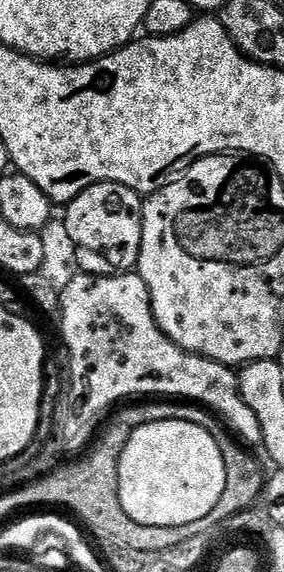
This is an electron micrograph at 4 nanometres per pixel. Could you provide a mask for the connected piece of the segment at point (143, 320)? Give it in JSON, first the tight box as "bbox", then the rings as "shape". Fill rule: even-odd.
{"bbox":[16,271,262,485],"shape":[[[134,271],[113,276],[75,276],[73,282],[69,282],[69,286],[61,290],[59,310],[61,321],[63,320],[63,340],[67,343],[67,364],[71,367],[71,385],[68,386],[63,401],[55,408],[55,421],[51,424],[51,437],[48,438],[47,445],[28,464],[23,464],[16,470],[16,485],[33,484],[60,464],[68,463],[86,452],[104,423],[103,415],[111,407],[114,409],[120,402],[127,402],[132,398],[178,398],[183,402],[194,402],[222,417],[232,429],[237,430],[238,439],[244,445],[262,445],[261,422],[257,422],[257,414],[253,414],[253,410],[245,406],[238,375],[228,365],[186,352],[161,331],[151,309],[149,286],[145,286],[145,282]]]}

